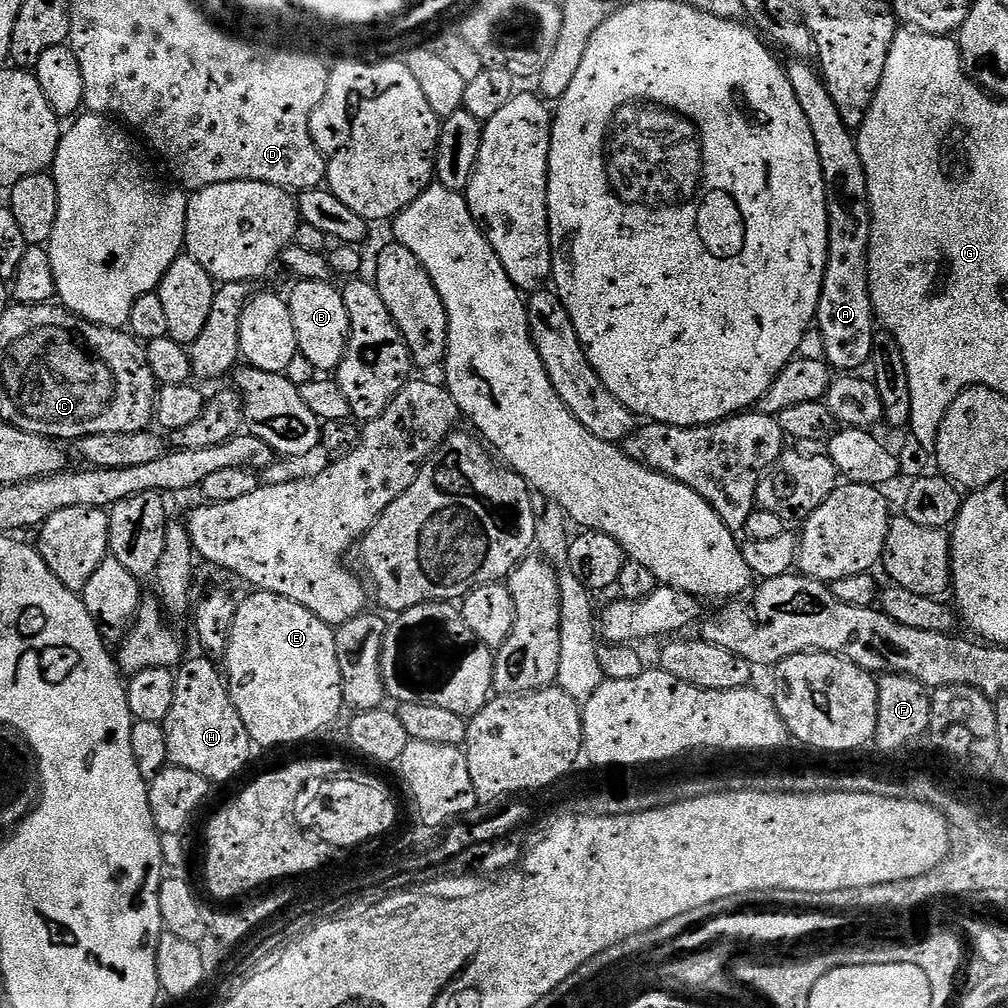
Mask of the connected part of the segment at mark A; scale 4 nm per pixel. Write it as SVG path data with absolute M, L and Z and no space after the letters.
M793 59L786 71L790 86L798 97L798 106L810 122L814 133L814 146L818 146L818 162L822 162L822 178L826 186L828 211L828 261L822 278L822 294L814 321L820 327L820 340L824 343L823 359L833 369L852 374L872 359L874 313L868 289L868 238L872 225L872 212L868 208L868 187L862 158L856 149L856 137L842 122L834 98L824 84L824 77L803 59Z

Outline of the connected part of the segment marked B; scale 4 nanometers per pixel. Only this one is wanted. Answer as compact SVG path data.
M302 280L293 285L292 293L287 293L286 299L290 318L294 318L299 355L308 359L310 367L320 371L317 373L335 373L346 354L351 334L350 314L347 313L341 289L326 280Z

